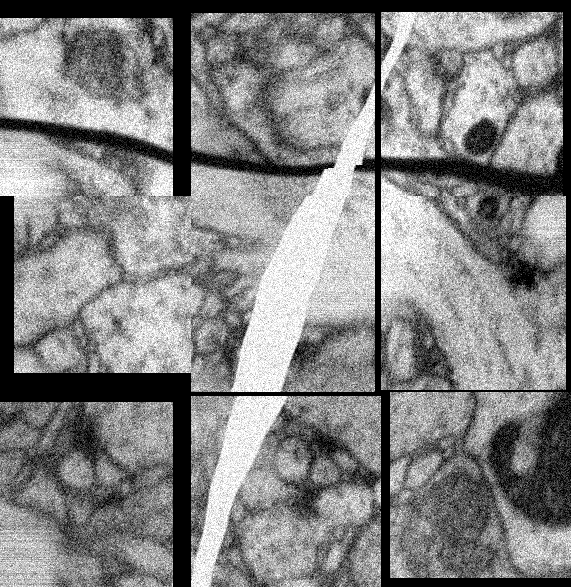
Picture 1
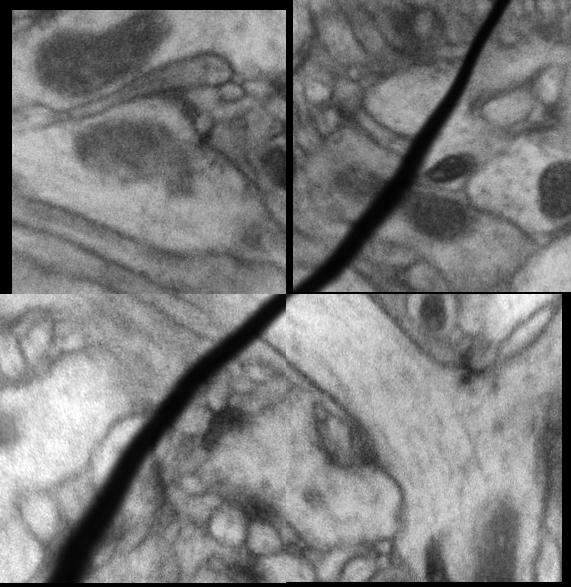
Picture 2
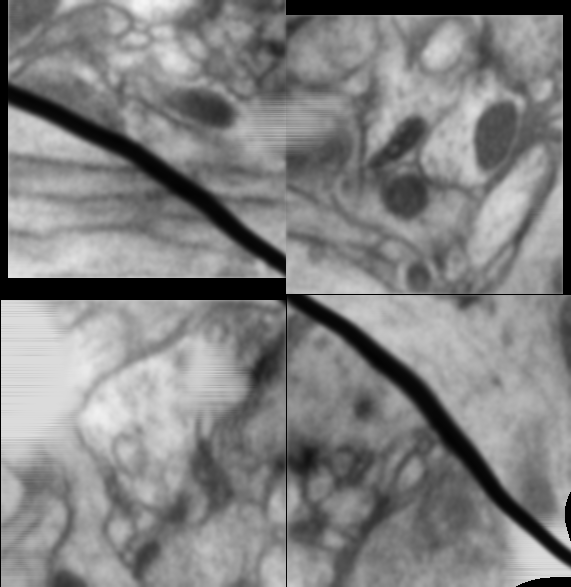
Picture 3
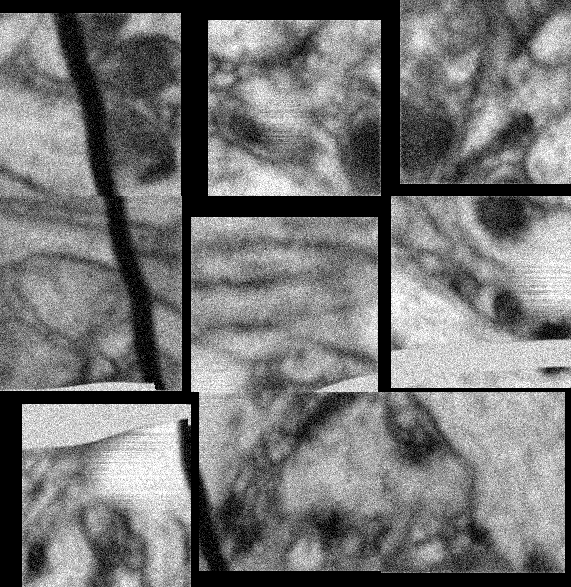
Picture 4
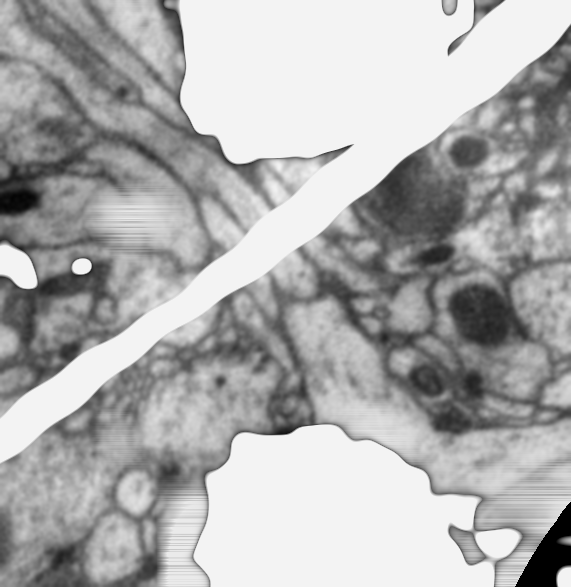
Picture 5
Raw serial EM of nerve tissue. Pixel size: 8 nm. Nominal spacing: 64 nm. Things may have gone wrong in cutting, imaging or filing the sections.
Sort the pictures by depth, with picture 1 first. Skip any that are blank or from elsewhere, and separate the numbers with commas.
1, 2, 3, 4, 5

